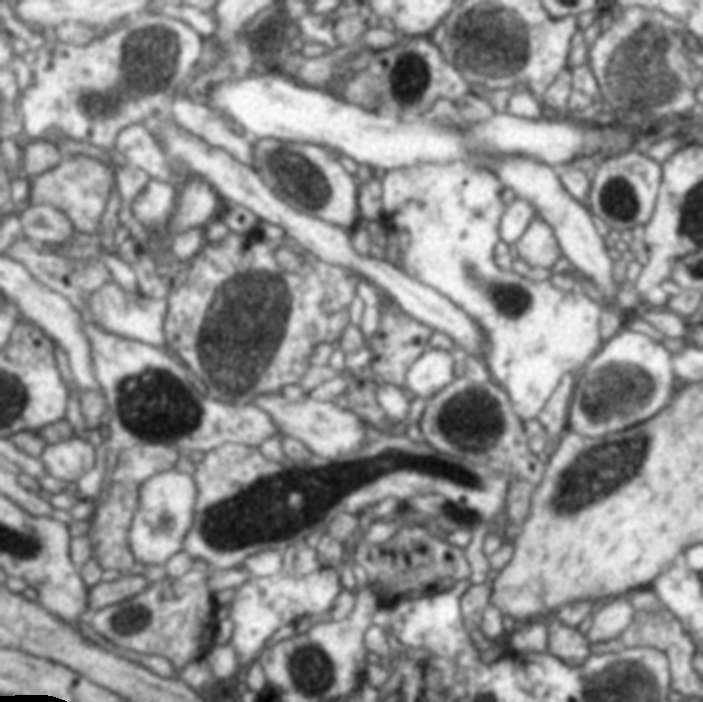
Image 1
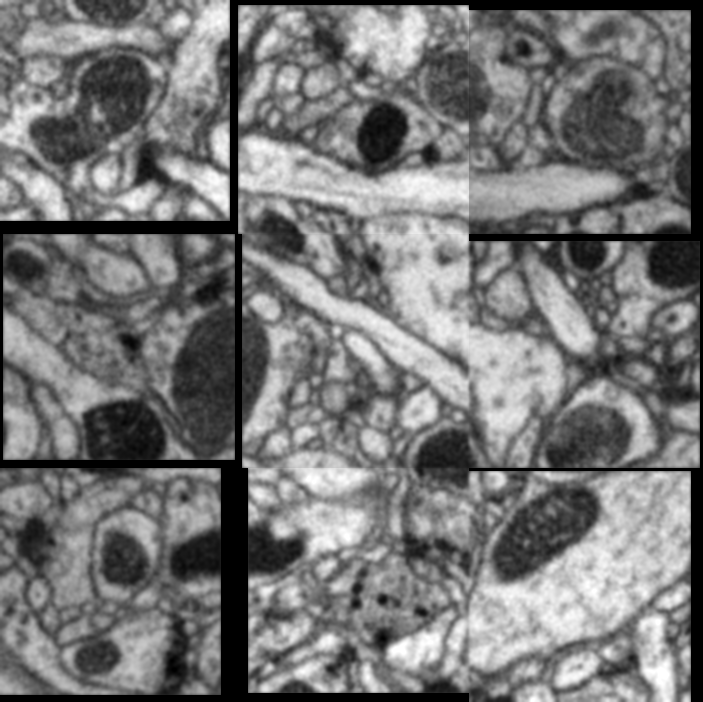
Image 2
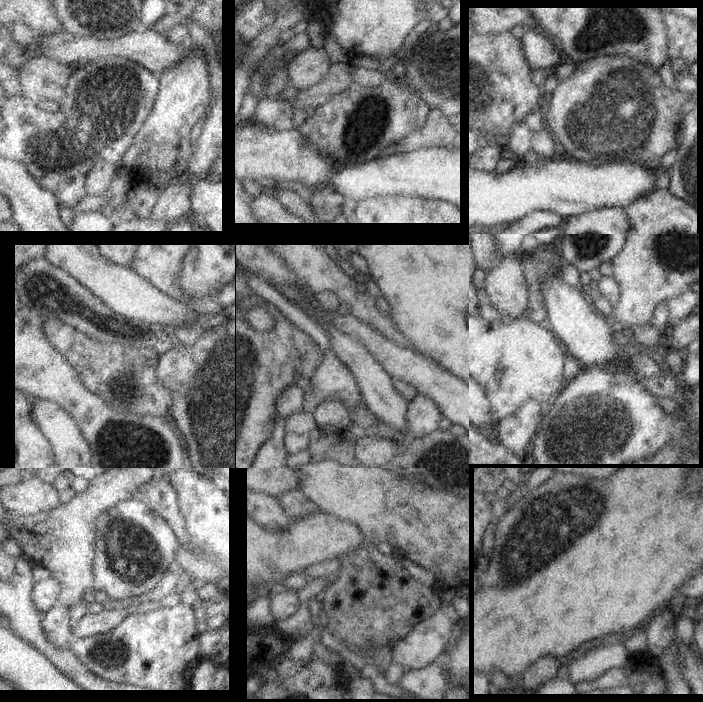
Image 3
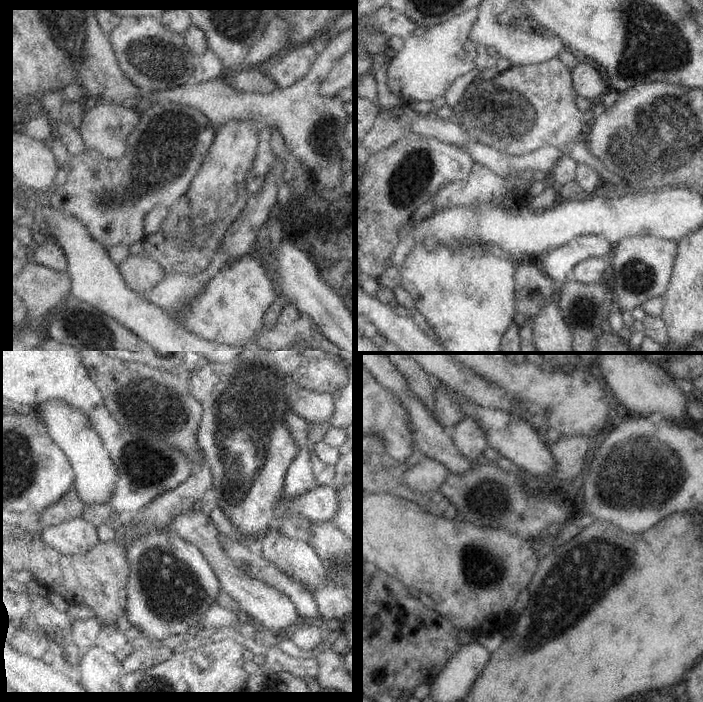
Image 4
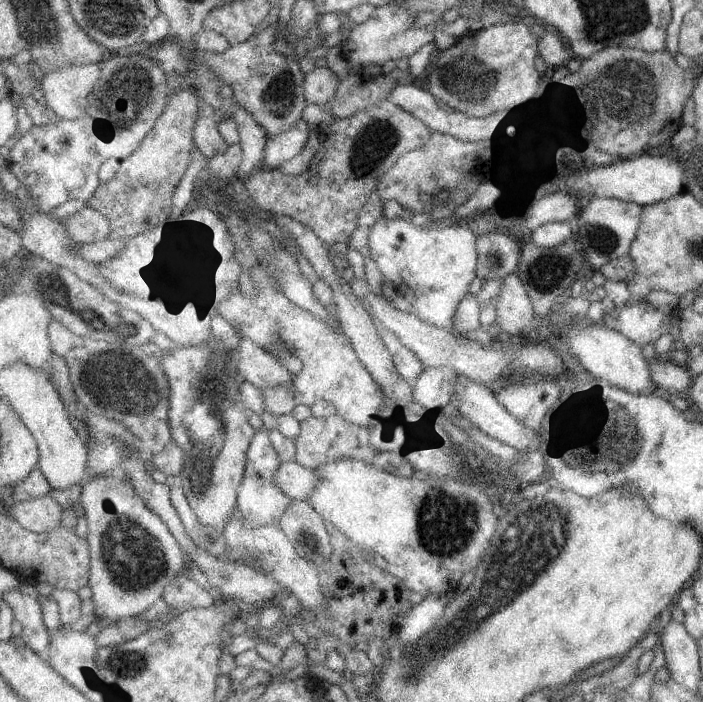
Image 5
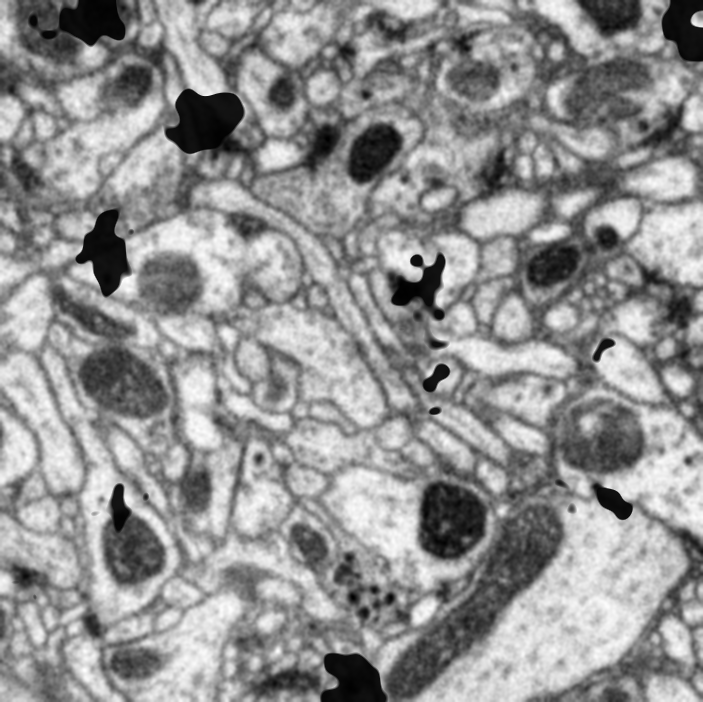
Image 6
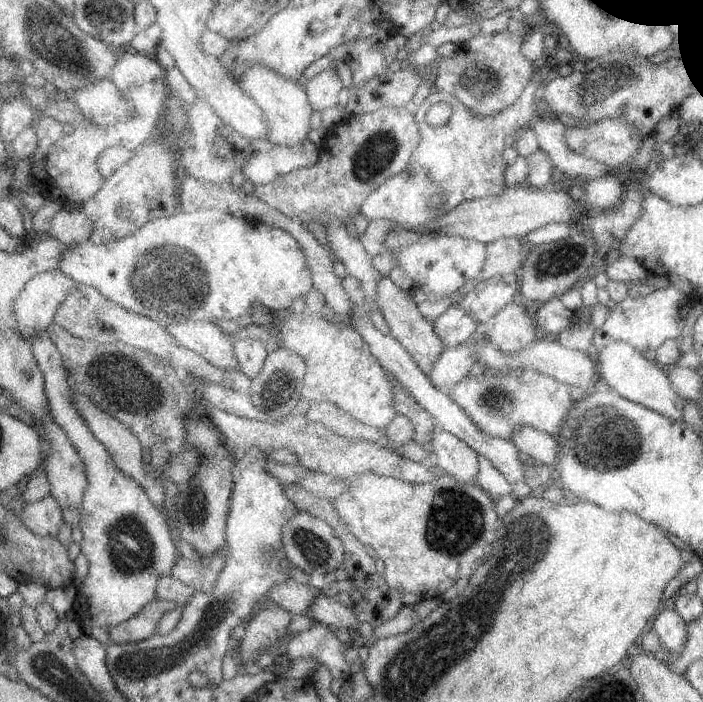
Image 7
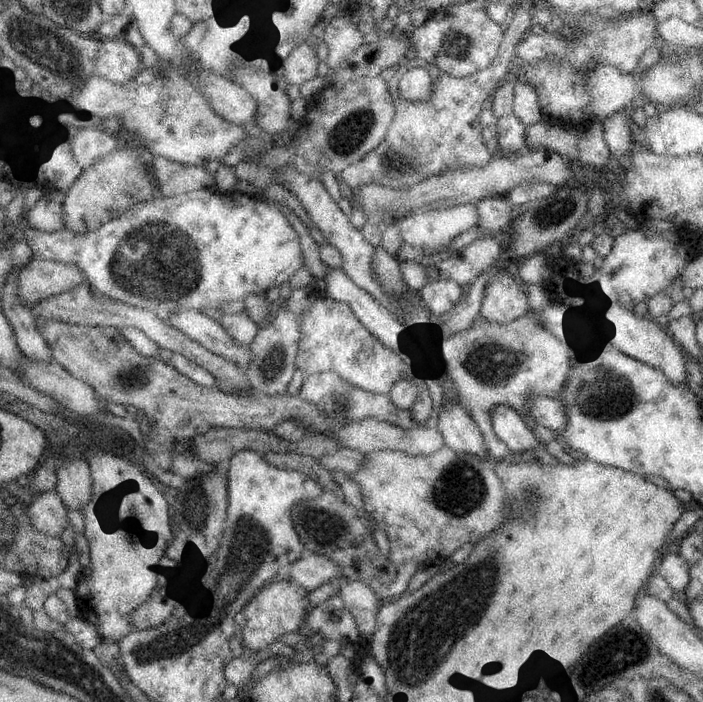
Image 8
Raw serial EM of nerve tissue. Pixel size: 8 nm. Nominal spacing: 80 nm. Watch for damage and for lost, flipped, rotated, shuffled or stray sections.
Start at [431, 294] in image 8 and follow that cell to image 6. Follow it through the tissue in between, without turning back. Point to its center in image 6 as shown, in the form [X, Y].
[462, 320]

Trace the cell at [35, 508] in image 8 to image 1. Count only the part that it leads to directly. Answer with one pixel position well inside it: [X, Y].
[70, 461]

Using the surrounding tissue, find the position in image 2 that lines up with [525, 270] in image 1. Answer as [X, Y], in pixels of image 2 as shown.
[492, 318]

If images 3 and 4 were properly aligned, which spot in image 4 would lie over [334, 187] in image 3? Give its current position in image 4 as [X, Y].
[382, 234]

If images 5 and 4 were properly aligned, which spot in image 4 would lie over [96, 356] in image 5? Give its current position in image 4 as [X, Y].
[131, 380]

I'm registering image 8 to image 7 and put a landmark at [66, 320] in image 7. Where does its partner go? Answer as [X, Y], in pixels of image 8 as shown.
[55, 310]

